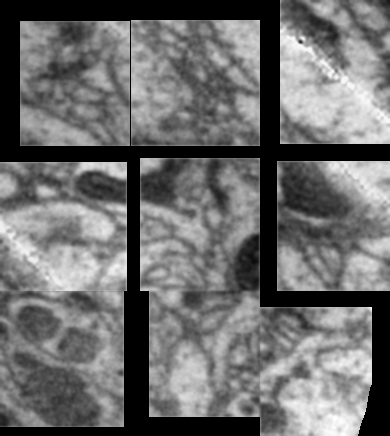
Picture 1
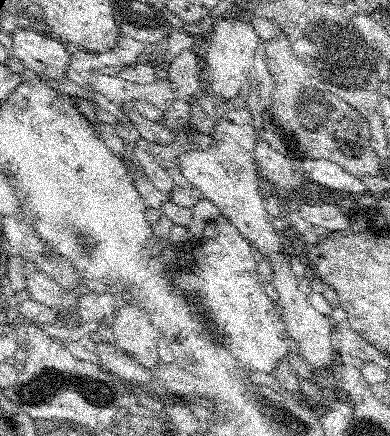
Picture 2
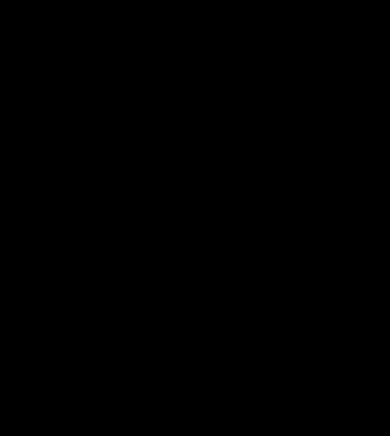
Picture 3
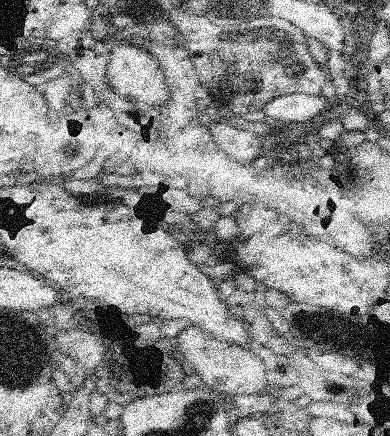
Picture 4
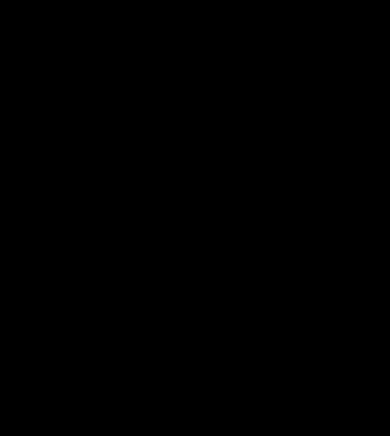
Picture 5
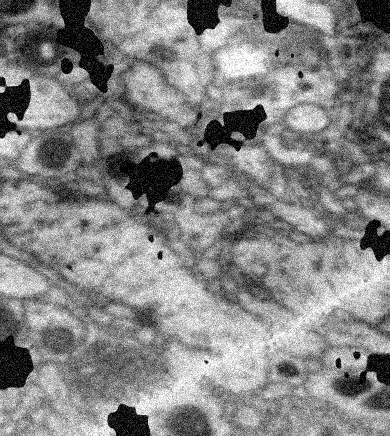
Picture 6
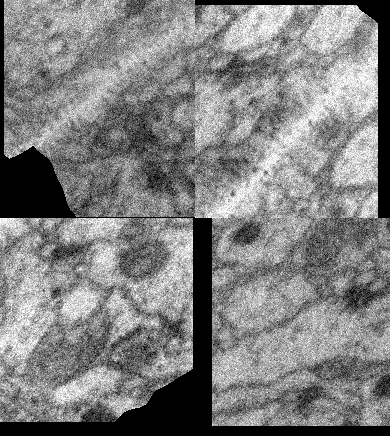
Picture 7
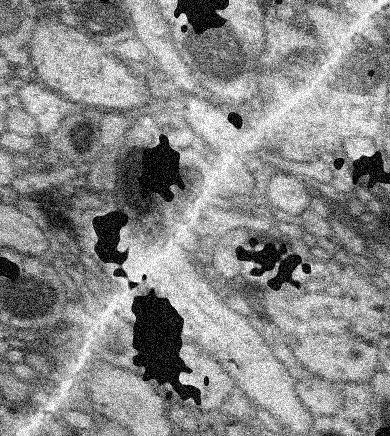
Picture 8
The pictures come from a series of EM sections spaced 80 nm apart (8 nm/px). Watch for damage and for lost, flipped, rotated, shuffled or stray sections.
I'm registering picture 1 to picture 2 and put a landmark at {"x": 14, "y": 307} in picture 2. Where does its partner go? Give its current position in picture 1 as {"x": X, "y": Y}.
{"x": 208, "y": 242}

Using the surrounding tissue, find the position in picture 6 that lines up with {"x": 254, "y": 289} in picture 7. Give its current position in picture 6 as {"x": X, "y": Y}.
{"x": 230, "y": 383}

